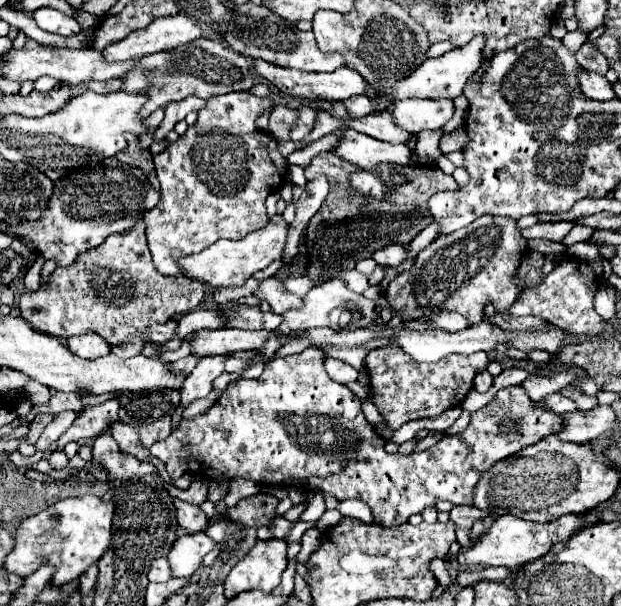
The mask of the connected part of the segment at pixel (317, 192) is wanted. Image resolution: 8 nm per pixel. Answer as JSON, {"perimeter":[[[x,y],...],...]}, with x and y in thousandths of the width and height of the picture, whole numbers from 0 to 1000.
{"perimeter":[[[506,292],[502,299],[493,302],[486,325],[477,335],[477,361],[473,361],[473,368],[464,381],[464,398],[461,398],[461,408],[457,408],[457,431],[461,434],[467,434],[477,424],[483,388],[493,378],[499,358],[509,351],[509,345],[515,345],[528,315],[531,315],[531,305],[528,305],[525,292]]]}

